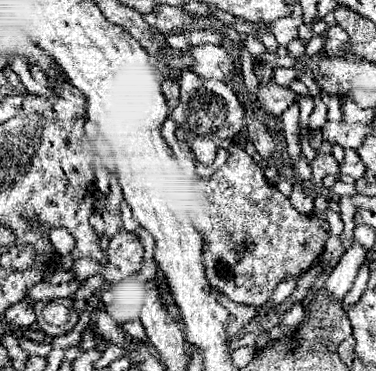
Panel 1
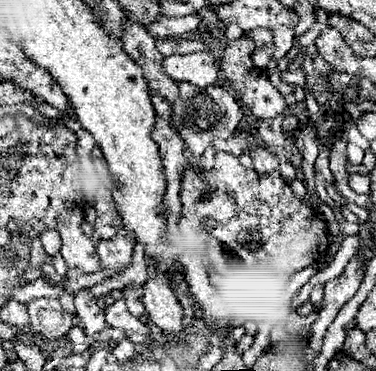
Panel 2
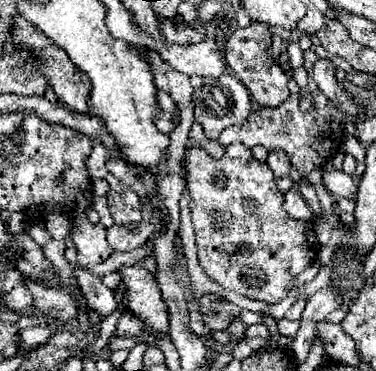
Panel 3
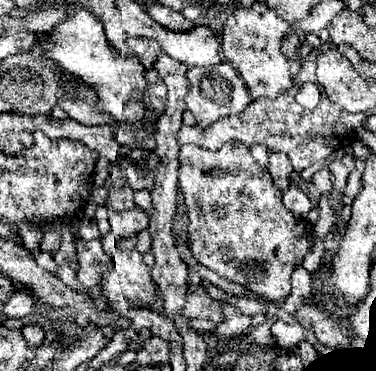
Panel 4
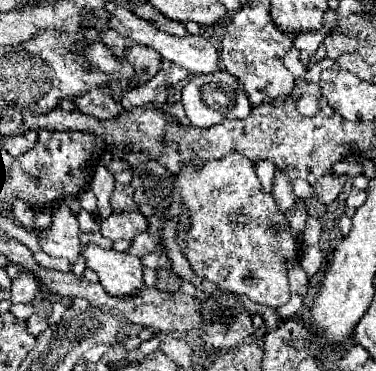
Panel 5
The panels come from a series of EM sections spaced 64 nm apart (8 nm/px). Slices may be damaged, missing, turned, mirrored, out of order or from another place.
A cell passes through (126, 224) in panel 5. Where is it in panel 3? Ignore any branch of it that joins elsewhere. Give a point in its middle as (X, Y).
(124, 238)

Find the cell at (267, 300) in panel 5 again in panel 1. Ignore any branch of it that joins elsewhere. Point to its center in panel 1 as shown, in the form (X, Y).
(253, 240)

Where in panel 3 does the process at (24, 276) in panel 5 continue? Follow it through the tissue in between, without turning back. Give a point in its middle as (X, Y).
(20, 298)

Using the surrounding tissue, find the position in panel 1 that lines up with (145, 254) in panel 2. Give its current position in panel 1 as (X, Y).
(156, 247)

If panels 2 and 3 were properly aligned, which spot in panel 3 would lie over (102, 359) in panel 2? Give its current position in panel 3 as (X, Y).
(92, 368)

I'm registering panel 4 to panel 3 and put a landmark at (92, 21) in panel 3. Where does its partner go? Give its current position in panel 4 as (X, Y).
(91, 37)

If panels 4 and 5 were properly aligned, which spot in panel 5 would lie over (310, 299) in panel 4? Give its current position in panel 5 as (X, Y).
(310, 309)

